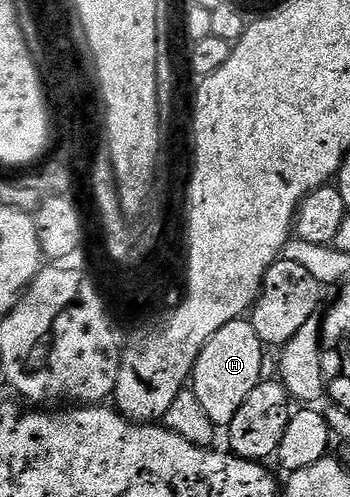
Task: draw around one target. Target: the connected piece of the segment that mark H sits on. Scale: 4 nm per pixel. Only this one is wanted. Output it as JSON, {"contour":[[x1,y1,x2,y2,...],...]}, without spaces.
{"contour":[[244,318,222,326,222,330,206,342,192,368,190,391,198,398,202,410,206,410,206,418,210,418,212,424,226,426,231,422,250,390,260,384,265,375,264,352,266,345,258,338,251,322]]}

